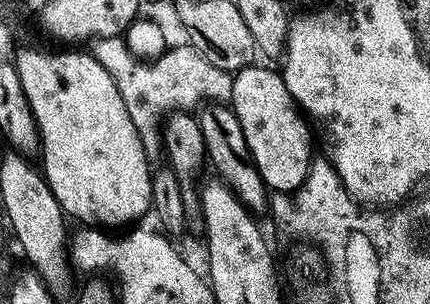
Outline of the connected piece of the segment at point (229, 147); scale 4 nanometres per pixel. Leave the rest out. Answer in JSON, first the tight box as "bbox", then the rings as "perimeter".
{"bbox":[198,102,270,214],"perimeter":[[[210,102],[199,111],[198,119],[209,163],[214,164],[221,173],[219,174],[221,179],[234,191],[249,211],[256,214],[261,214],[262,211],[265,213],[270,206],[270,190],[266,187],[264,179],[258,174],[256,165],[251,160],[246,136],[236,113],[229,105]]]}

